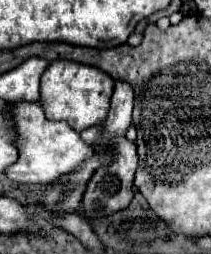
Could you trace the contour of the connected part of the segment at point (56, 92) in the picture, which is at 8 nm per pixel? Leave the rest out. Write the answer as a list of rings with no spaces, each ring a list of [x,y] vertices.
[[[55,60],[41,76],[41,106],[49,120],[65,120],[75,130],[85,130],[107,118],[113,86],[115,80],[99,68],[71,60]]]

